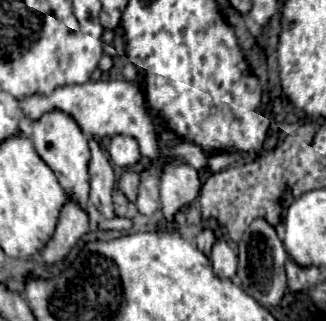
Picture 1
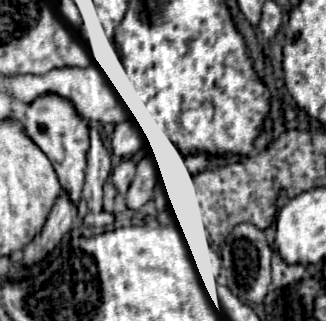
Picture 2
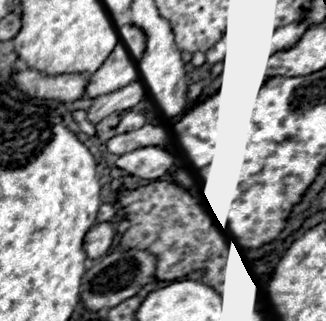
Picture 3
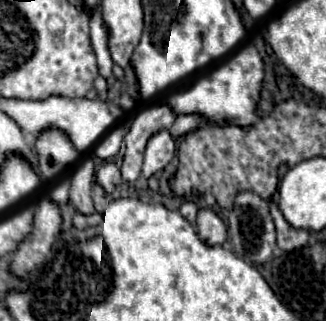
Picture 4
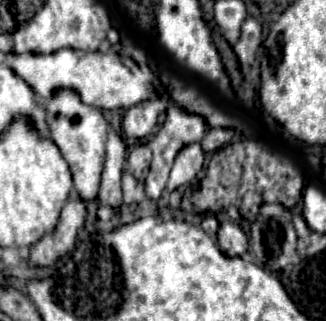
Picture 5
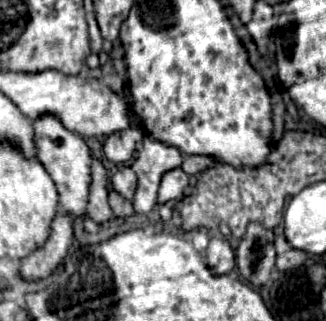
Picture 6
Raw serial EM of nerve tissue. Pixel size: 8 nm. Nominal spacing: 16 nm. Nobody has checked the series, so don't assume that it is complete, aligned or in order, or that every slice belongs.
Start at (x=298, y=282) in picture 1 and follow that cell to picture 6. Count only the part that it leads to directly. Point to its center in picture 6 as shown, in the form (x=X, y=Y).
(x=287, y=261)

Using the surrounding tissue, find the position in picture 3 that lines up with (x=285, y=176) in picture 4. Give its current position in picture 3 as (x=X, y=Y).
(x=189, y=281)

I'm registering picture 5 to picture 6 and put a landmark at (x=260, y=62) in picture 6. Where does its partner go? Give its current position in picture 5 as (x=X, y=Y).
(x=242, y=85)

